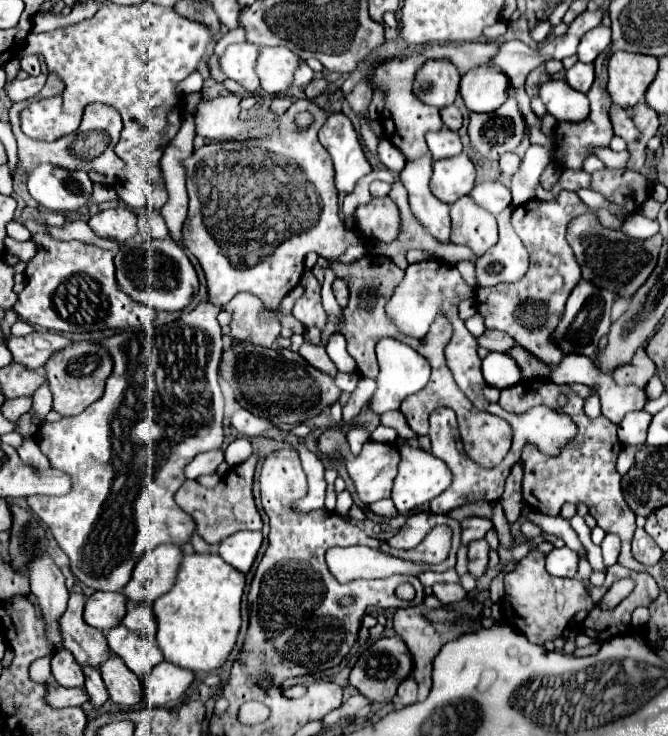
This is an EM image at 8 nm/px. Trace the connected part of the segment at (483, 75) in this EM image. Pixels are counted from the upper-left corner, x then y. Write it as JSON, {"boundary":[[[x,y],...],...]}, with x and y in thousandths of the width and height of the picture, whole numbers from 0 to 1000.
{"boundary":[[[716,90],[689,109],[689,130],[704,152],[746,149],[760,133],[760,103],[743,90]]]}

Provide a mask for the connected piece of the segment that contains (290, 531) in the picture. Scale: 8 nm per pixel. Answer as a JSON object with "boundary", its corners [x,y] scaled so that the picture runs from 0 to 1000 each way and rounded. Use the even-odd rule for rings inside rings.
{"boundary":[[[416,611],[398,620],[389,644],[389,668],[395,696],[404,704],[404,739],[386,766],[371,804],[374,851],[362,875],[362,886],[350,897],[341,929],[359,932],[359,938],[347,938],[347,943],[365,943],[365,938],[371,938],[371,951],[395,957],[401,938],[422,938],[422,929],[431,921],[473,916],[479,910],[506,905],[536,867],[539,842],[551,823],[614,826],[635,818],[632,793],[620,783],[527,788],[518,793],[506,791],[485,761],[491,745],[551,739],[620,764],[662,764],[674,747],[674,717],[653,715],[629,742],[617,747],[593,747],[581,742],[581,736],[548,728],[533,712],[515,709],[488,690],[455,701],[440,701],[434,693],[437,679],[452,677],[461,668],[461,649],[452,639],[443,611]],[[602,791],[614,791],[623,799],[623,813],[617,818],[605,818],[590,810],[593,796]],[[515,810],[527,810],[530,821],[512,823],[509,815]]]}

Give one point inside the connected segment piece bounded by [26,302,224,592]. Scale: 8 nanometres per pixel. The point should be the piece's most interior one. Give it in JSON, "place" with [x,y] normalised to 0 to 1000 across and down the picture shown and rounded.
{"place":[246,524]}

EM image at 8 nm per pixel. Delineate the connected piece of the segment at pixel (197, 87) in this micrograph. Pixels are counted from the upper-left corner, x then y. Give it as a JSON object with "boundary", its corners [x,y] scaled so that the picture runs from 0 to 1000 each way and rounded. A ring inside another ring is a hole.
{"boundary":[[[290,98],[290,101],[284,101],[278,109],[272,109],[269,111],[269,117],[266,117],[266,125],[269,128],[284,128],[284,125],[299,125],[302,122],[302,103],[299,103],[299,98]]]}

